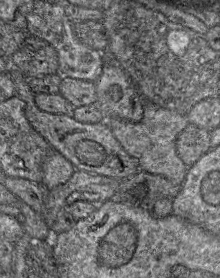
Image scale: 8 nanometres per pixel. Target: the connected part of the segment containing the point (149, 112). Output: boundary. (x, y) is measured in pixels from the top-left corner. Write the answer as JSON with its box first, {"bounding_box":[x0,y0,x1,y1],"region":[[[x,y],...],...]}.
{"bounding_box":[106,101,189,185],"region":[[[145,101],[143,117],[139,122],[124,119],[107,119],[106,122],[123,149],[137,160],[140,170],[182,185],[188,167],[177,154],[176,138],[189,124],[186,115]]]}

